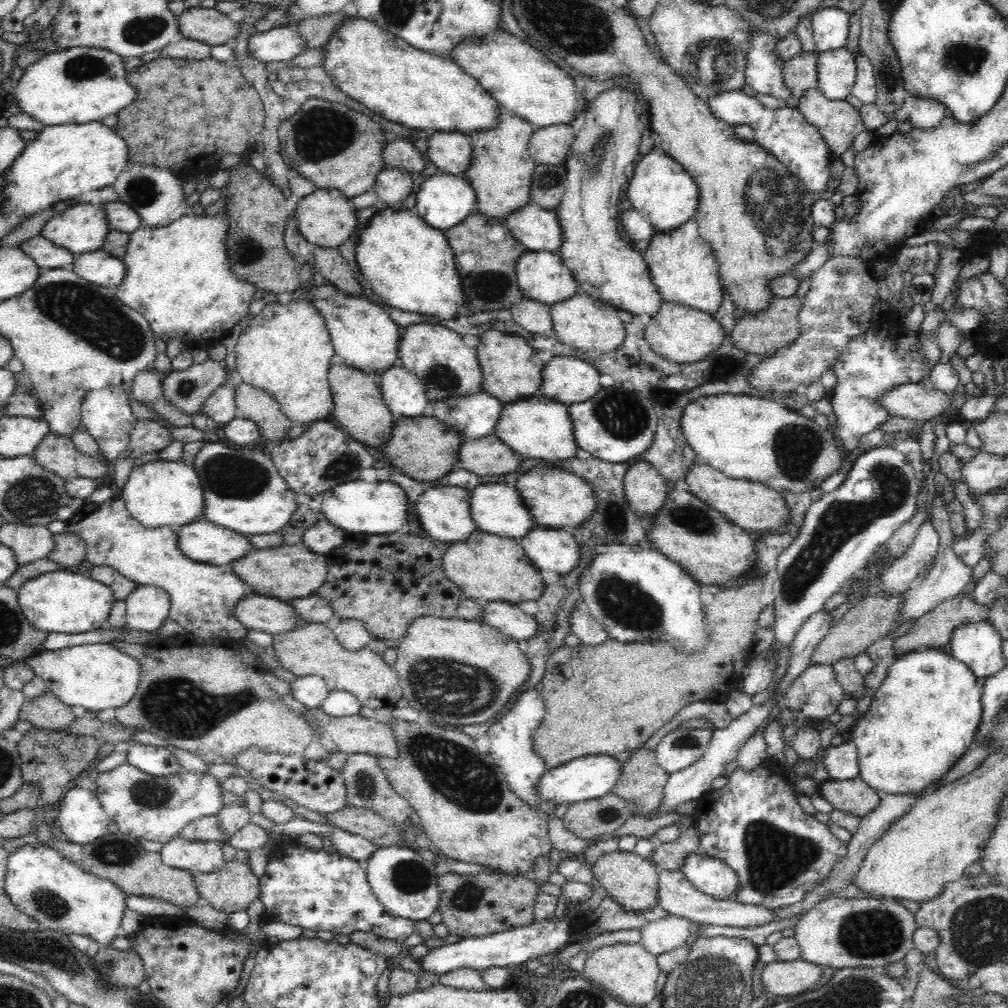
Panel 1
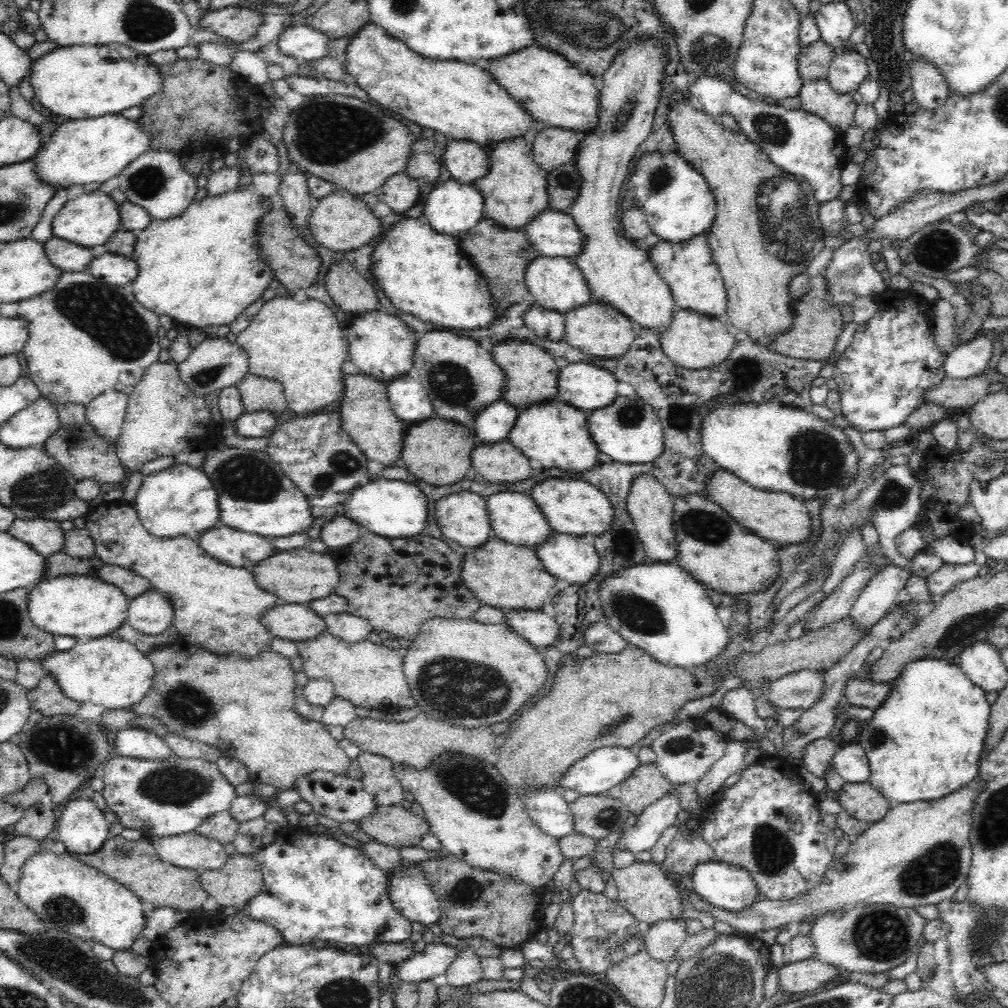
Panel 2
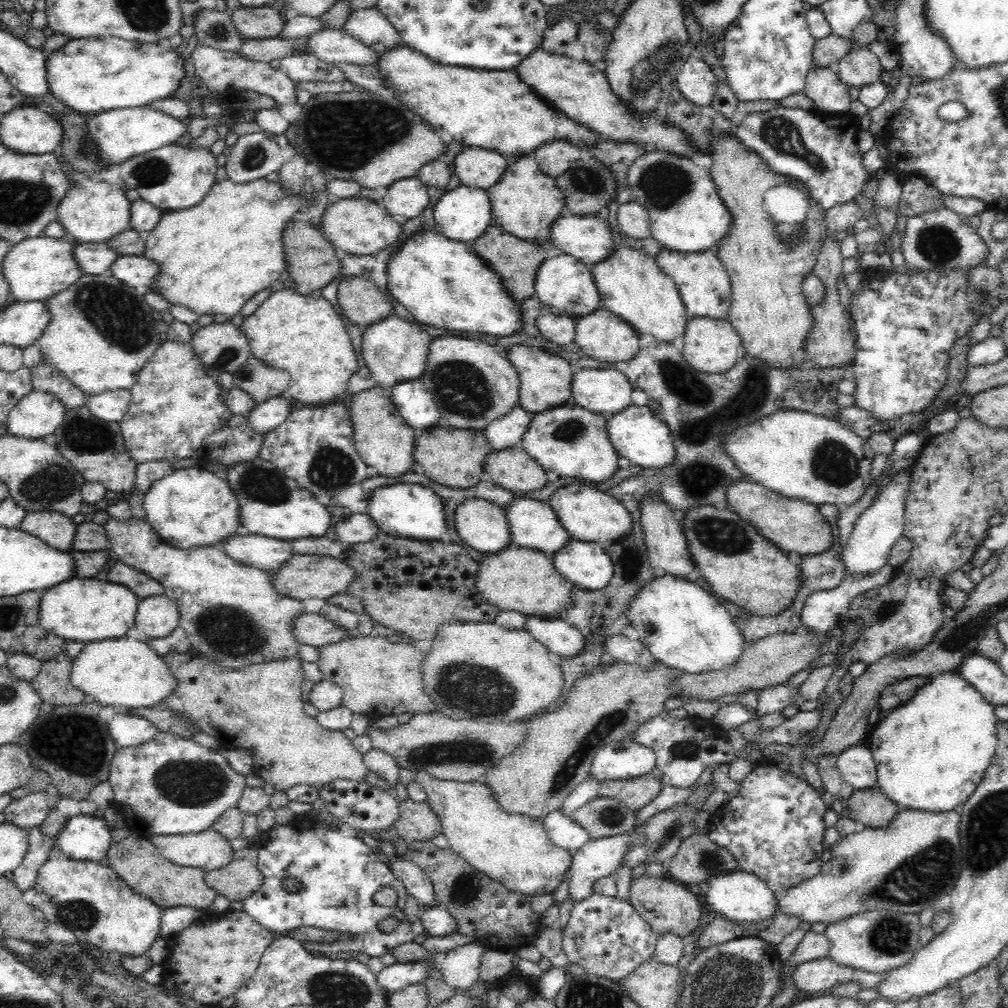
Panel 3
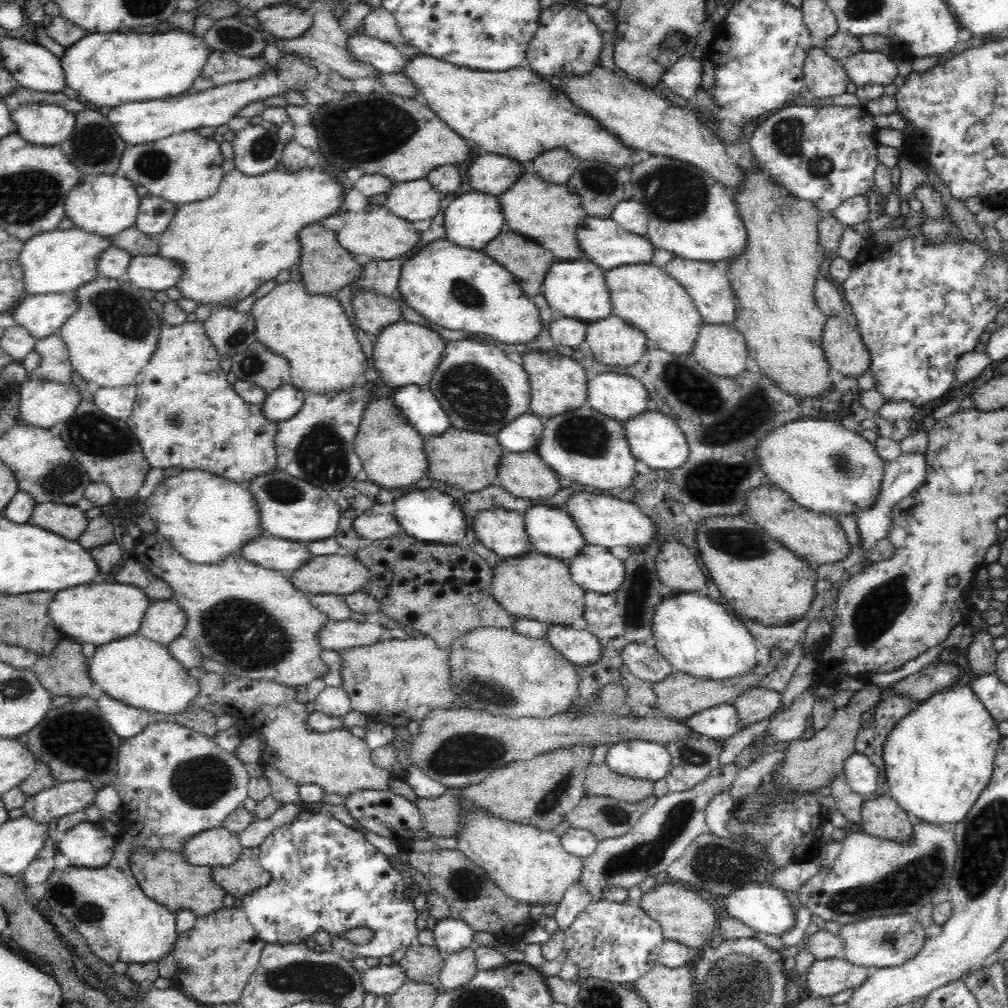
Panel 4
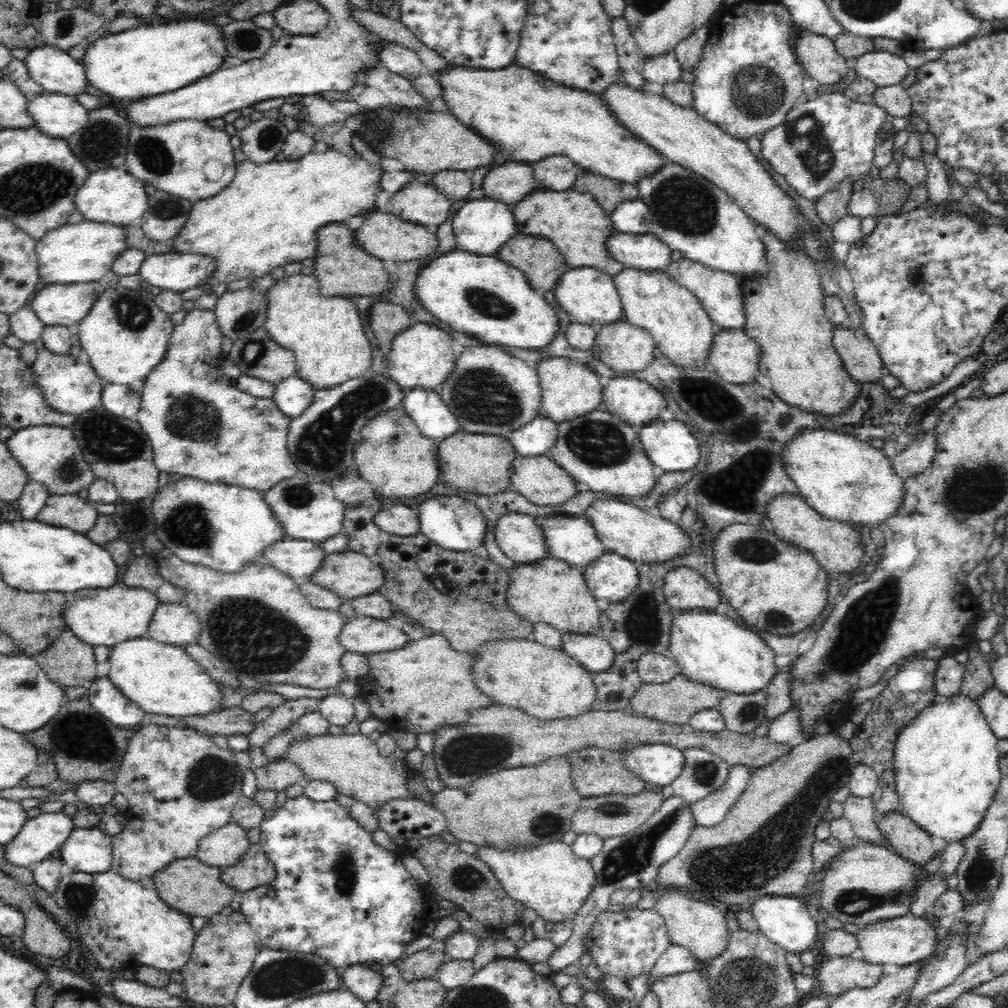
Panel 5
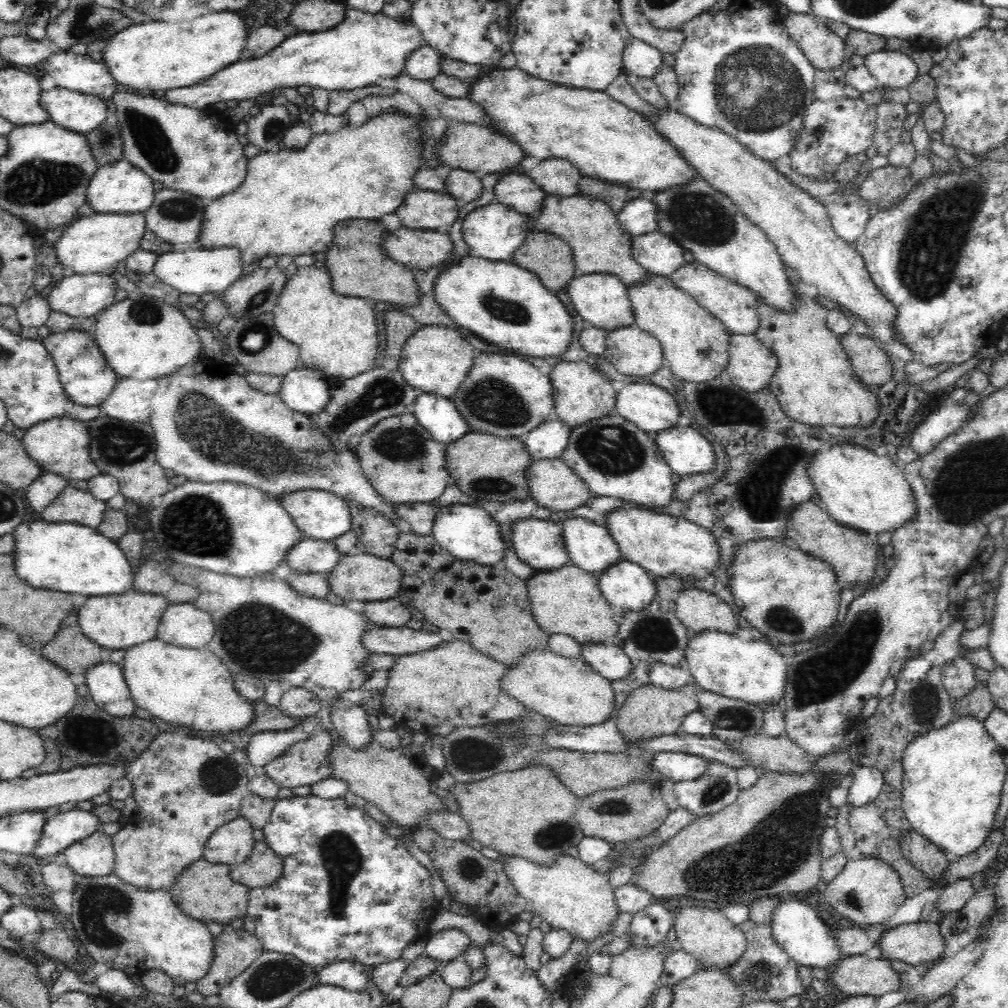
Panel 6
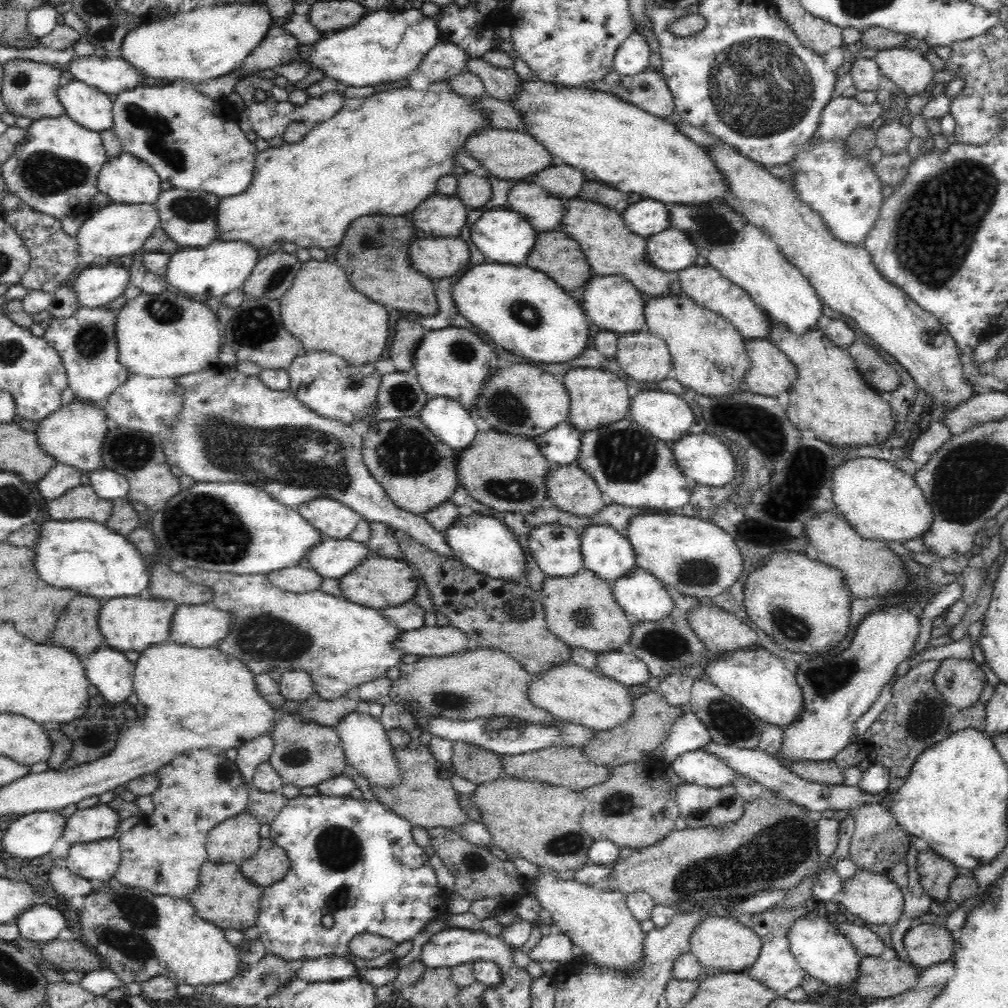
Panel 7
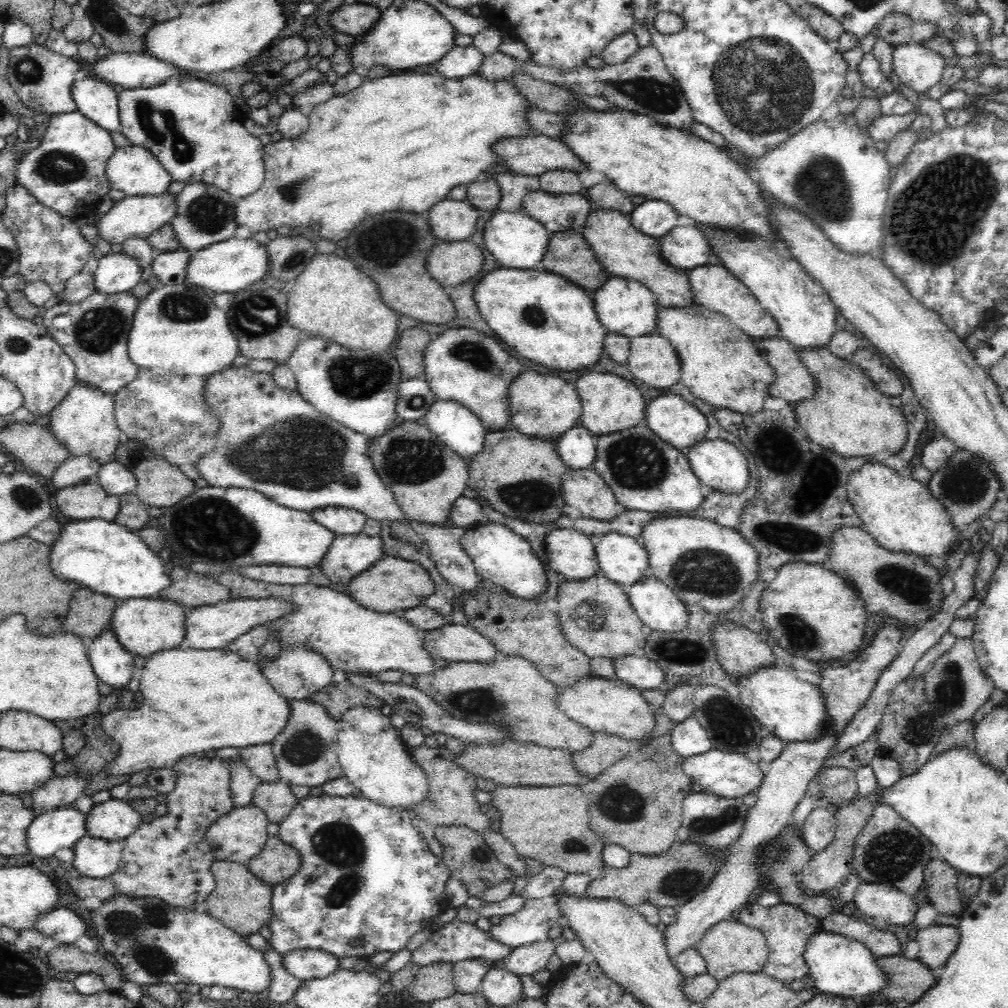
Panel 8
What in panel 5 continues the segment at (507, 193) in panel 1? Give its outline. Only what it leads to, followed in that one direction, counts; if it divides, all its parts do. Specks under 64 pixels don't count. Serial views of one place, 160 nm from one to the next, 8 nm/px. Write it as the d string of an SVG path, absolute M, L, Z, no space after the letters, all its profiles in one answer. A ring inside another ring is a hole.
M538 186L528 196L524 196L524 199L510 205L510 208L515 232L544 237L552 241L558 252L564 255L564 263L569 267L598 268L610 276L619 274L620 270L623 270L622 263L612 259L604 249L604 240L608 239L613 224L610 215L600 208L591 194L581 193L573 188L556 192Z

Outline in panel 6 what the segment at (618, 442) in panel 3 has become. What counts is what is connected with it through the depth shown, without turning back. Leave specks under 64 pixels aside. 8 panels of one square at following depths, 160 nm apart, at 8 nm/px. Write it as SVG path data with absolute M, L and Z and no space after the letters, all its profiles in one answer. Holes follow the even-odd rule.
M676 426L676 428L672 428L672 432L668 432L664 428L664 431L656 432L656 435L652 438L655 440L662 459L676 474L684 476L686 474L698 474L698 472L702 474L702 472L708 472L714 466L714 452L712 452L710 442L706 438L702 438L698 434L698 430L694 430L694 428L678 428Z

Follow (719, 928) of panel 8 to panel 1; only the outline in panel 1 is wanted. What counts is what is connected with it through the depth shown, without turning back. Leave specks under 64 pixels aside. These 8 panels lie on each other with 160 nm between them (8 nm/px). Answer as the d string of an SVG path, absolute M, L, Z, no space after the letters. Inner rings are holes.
M616 850L600 856L591 868L594 881L605 889L606 896L621 904L627 910L646 910L650 906L658 905L656 895L656 880L659 869L649 860L634 852Z

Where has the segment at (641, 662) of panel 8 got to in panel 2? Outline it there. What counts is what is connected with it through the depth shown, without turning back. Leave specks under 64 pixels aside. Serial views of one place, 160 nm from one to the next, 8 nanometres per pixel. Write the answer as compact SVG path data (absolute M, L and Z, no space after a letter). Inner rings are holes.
M504 610L504 623L537 649L556 643L558 623L538 610Z

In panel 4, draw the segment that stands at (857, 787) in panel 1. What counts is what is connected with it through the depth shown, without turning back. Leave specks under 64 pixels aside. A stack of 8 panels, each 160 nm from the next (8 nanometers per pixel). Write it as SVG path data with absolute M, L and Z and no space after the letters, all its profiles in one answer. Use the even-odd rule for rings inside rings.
M886 790L882 795L864 798L859 829L874 837L906 843L906 840L910 840L913 837L913 819L896 803L891 793Z

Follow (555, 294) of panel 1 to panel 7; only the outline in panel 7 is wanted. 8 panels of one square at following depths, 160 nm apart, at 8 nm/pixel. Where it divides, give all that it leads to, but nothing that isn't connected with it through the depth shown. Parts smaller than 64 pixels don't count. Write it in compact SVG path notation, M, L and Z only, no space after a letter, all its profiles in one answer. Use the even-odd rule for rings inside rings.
M596 275L588 278L588 283L578 291L584 312L588 314L589 321L602 331L612 332L616 335L636 333L646 328L645 301L643 295L623 275Z

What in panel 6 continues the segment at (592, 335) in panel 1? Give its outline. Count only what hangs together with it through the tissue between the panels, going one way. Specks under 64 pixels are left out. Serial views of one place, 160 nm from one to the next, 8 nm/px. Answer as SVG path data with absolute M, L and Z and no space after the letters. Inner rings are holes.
M636 324L607 332L605 350L601 359L606 359L616 367L621 375L626 376L654 375L665 362L660 342L648 332L641 330Z

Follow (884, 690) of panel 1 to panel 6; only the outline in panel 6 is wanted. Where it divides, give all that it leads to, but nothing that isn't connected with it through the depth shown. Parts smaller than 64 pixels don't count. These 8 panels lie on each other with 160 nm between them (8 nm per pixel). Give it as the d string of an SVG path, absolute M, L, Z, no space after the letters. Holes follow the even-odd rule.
M956 716L953 720L950 720L946 726L942 726L942 728L932 728L932 730L928 730L928 732L916 736L914 740L910 740L910 742L906 744L900 762L903 776L902 809L911 828L920 833L921 836L927 838L930 843L939 847L944 853L951 852L954 858L970 855L976 852L976 850L980 850L982 846L986 844L985 838L993 828L993 822L1001 801L1001 792L1005 780L1004 776L1006 776L1007 772L1006 766L1004 765L1004 750L992 736L988 734L982 720L978 720L975 716Z

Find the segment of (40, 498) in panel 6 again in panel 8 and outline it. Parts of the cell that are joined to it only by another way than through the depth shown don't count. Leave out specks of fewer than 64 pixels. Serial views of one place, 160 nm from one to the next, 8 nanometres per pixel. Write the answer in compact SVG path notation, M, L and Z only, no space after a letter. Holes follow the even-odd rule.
M88 456L68 457L54 472L48 480L49 484L56 490L82 485L83 480L96 475L100 463Z

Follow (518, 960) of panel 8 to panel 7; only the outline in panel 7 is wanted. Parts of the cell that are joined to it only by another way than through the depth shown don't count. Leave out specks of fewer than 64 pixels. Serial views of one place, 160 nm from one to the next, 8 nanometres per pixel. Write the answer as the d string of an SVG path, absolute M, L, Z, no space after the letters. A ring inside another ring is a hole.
M554 930L548 936L543 936L528 956L536 962L558 962L565 964L574 961L576 947L568 935Z

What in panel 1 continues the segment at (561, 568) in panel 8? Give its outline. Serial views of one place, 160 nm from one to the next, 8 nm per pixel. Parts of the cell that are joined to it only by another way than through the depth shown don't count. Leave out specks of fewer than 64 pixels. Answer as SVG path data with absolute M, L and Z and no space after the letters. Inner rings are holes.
M436 486L424 490L413 502L416 521L422 525L428 536L442 540L444 543L462 542L475 532L476 523L470 516L470 495L465 488L455 486Z

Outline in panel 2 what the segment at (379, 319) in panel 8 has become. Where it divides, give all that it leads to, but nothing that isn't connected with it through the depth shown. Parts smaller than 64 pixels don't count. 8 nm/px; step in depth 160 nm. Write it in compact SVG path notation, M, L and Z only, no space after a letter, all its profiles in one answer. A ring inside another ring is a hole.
M276 295L260 308L260 312L254 316L250 326L237 335L236 344L248 357L249 374L282 384L284 398L290 412L298 416L320 412L322 408L341 398L345 376L342 372L342 363L348 359L348 342L340 323L322 302L310 299L298 303L294 302L291 296Z

